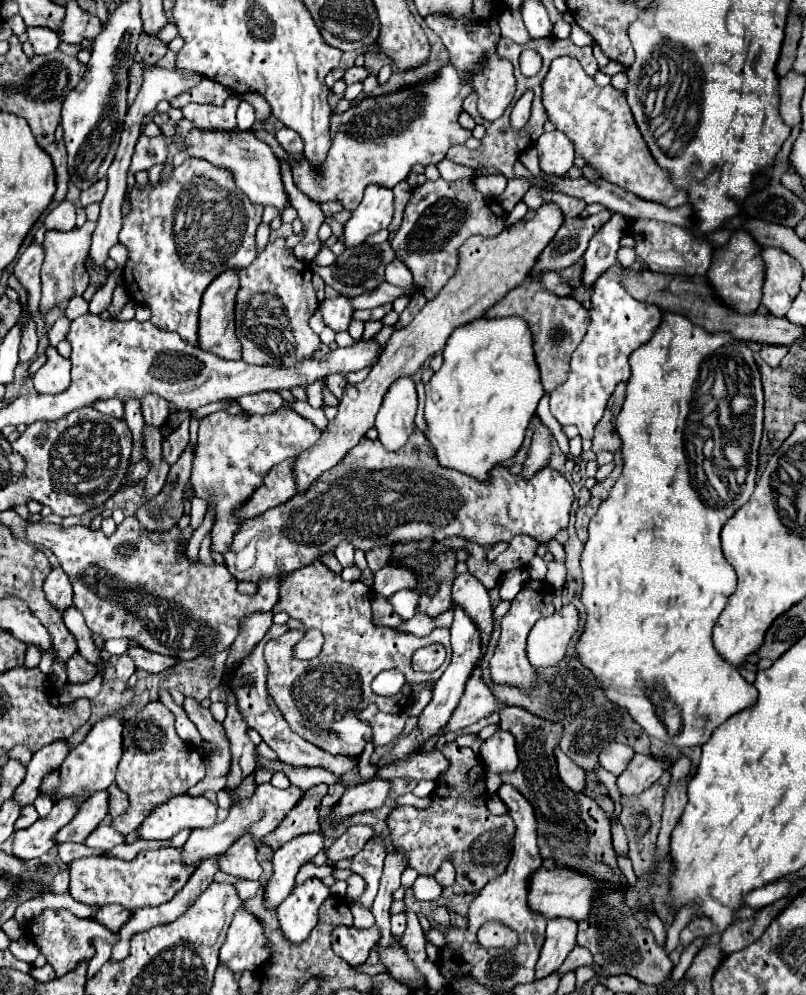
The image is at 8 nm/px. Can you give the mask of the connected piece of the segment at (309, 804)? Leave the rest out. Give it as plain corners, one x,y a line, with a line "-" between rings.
316,785
312,789
308,789
304,793
304,799
300,799
300,803
296,803
296,807
292,807
292,811
284,817
284,821
280,823
280,827
276,827
276,831
268,833
262,841
268,843
274,851
278,847
282,847
286,841
294,839
296,835
302,833
312,833
316,829
320,829
322,825
322,817
320,817
320,801
326,795
328,785

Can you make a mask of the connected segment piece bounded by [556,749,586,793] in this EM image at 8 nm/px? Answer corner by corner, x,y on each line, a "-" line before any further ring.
556,749
556,757
558,757
558,775
560,775
560,779
564,781
564,785
568,785
568,787
570,787
572,791
576,791
576,793
582,793
584,787
586,787
584,769
568,763
568,761
570,761
568,755
564,755
560,749

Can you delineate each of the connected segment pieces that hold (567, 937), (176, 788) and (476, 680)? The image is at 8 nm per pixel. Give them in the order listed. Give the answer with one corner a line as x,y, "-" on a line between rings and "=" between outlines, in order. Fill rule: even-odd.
548,919
546,941
536,963
536,979
542,979
556,971
568,953
576,947
578,921
574,919
=
160,701
148,703
124,725
124,755
116,769
116,785
128,793
130,807
124,815
112,819
112,827
116,827
122,835
132,833
154,805
164,803
164,799
172,799
172,795
186,793
200,779
204,779
204,761
194,745
184,743
176,735
174,713
=
474,669
464,697
460,701
460,705
456,707
456,711
452,713
452,719
448,721
448,731
456,731
456,729
464,729
488,715
492,715
494,711
502,711
504,707
508,707
506,703
500,703
492,691
488,689
488,685
480,679
480,671

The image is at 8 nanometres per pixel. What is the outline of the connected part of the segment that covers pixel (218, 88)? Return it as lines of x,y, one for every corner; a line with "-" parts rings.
206,79
206,81
200,81
200,85
184,91
182,95
178,95
174,101
172,101
172,107
186,107
188,103
212,103
212,105
220,105
224,103
228,97
232,95
232,91
228,91
228,87
212,81
212,79

